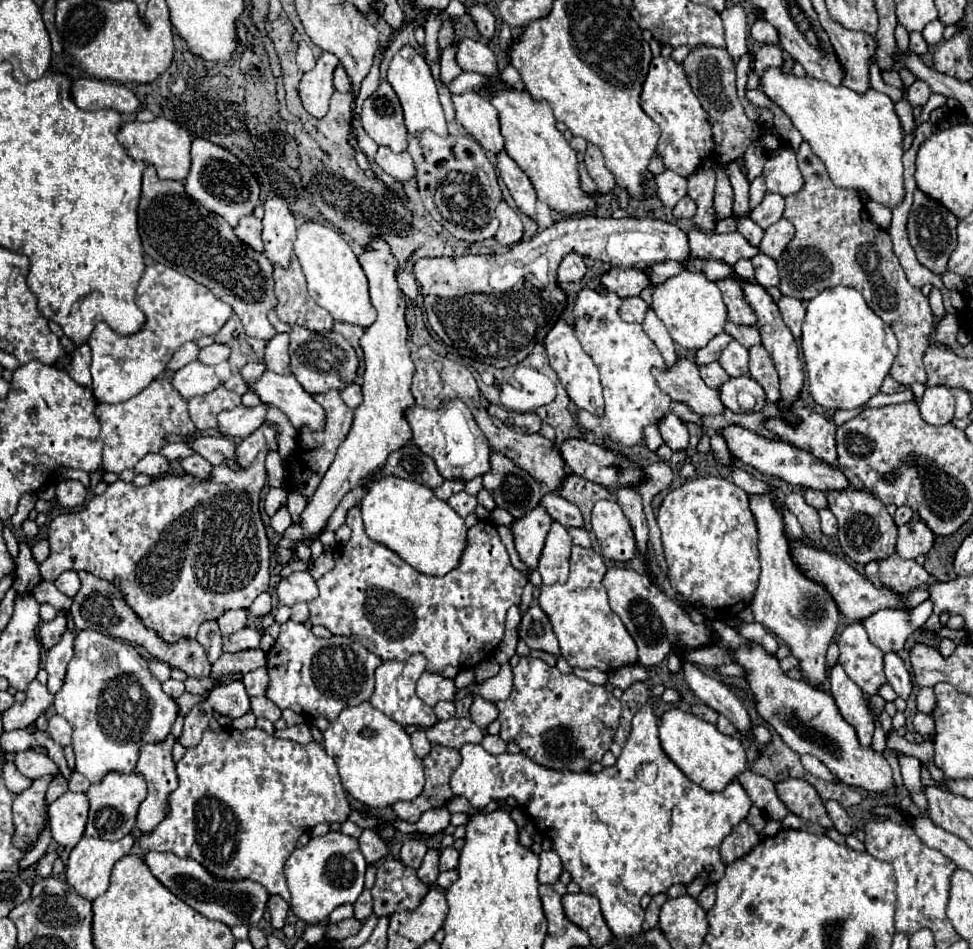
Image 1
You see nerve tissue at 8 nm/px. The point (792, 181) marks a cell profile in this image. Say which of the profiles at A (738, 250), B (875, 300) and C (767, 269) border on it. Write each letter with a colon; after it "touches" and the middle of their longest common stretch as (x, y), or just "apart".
A: apart
B: touches (801, 175)
C: apart

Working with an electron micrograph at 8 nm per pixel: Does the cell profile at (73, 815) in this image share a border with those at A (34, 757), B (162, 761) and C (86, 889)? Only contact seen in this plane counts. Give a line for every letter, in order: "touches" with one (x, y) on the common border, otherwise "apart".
A: apart
B: apart
C: touches (78, 841)

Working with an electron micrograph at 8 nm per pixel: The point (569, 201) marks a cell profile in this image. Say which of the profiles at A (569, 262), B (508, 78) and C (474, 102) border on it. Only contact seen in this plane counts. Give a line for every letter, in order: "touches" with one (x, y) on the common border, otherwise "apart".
A: apart
B: touches (513, 87)
C: touches (498, 120)

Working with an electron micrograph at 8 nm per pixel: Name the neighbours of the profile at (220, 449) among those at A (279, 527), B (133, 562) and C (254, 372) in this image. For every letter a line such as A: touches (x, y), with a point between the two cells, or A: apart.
A: apart
B: touches (233, 461)
C: apart

